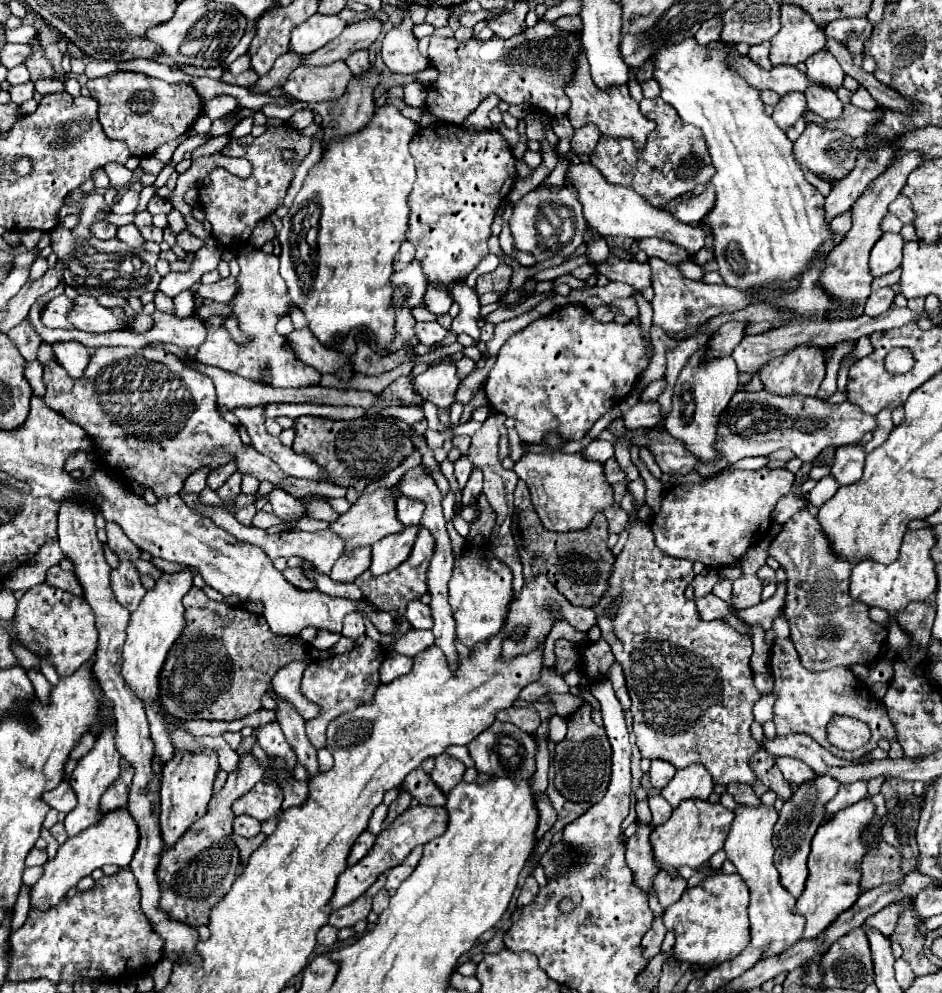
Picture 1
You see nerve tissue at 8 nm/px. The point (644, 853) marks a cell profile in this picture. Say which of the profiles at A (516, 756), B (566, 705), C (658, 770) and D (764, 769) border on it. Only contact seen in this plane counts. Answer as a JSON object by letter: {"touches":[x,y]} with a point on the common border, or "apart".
{"A":"apart","B":"apart","C":"apart","D":"apart"}

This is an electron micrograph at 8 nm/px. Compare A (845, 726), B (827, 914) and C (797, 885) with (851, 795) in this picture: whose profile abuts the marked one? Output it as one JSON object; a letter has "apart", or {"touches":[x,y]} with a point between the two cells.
{"A":"apart","B":{"touches":[849,805]},"C":{"touches":[830,799]}}

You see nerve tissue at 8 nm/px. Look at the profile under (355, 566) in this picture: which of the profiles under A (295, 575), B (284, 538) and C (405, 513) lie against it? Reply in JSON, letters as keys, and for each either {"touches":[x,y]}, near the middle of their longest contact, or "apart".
{"A":"apart","B":{"touches":[335,562]},"C":"apart"}

